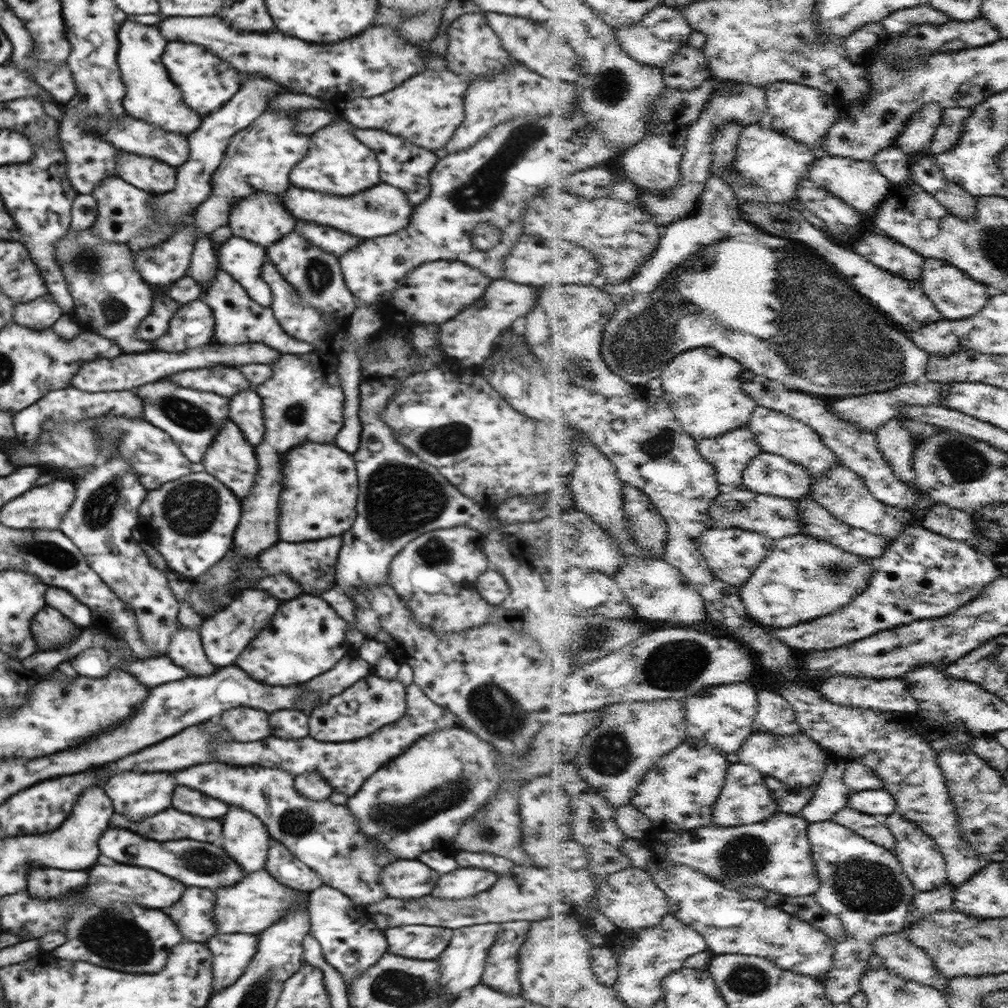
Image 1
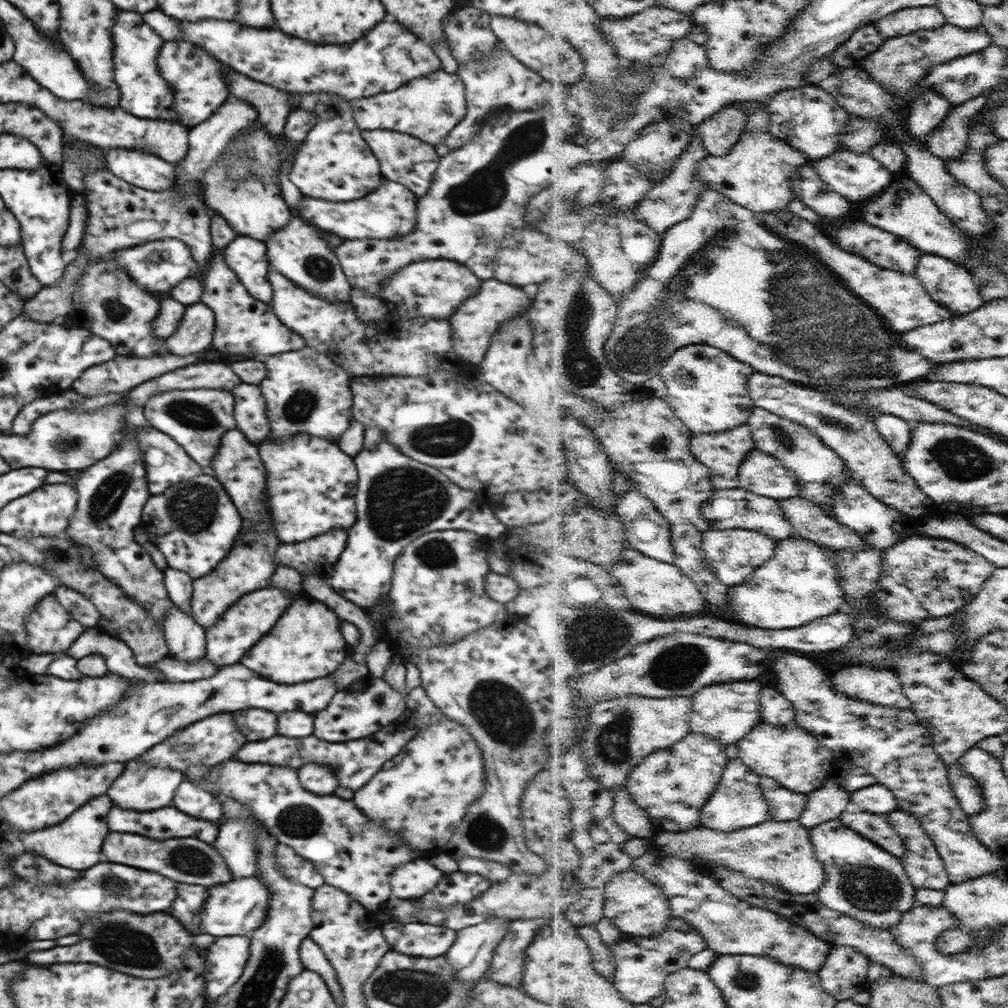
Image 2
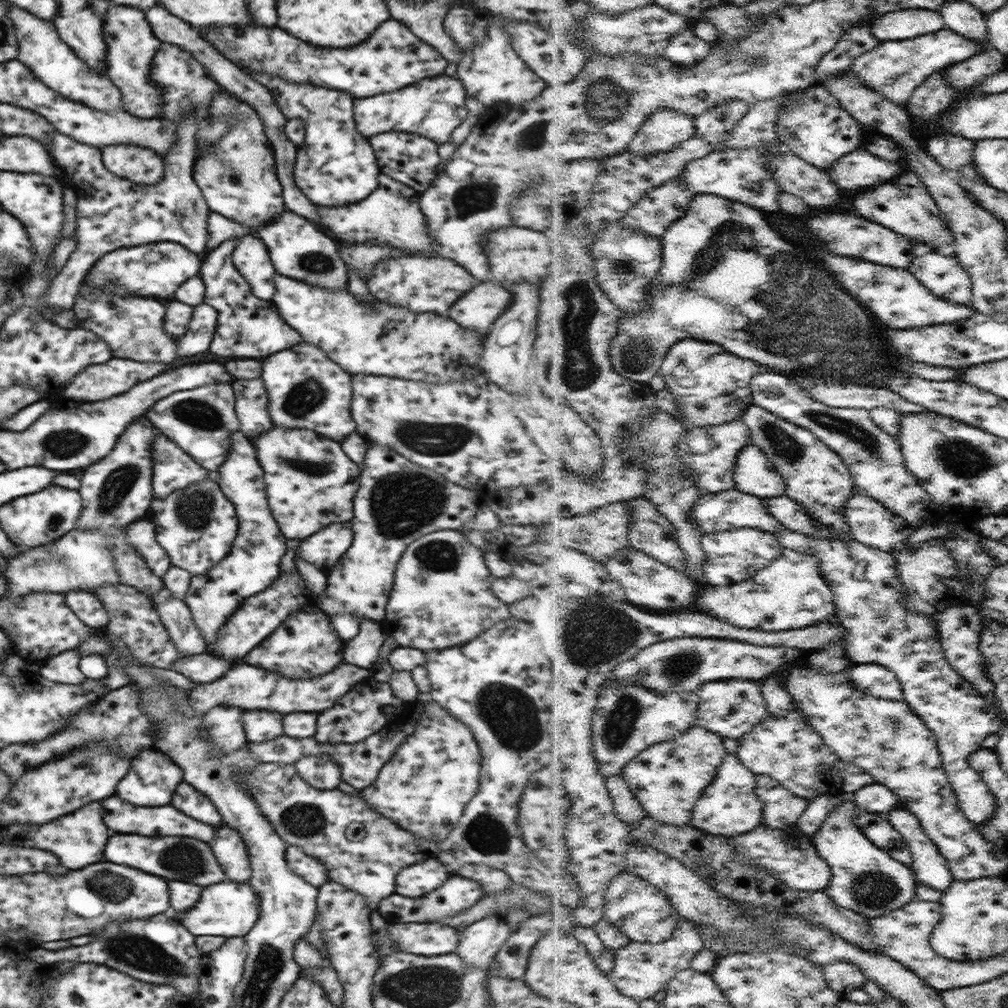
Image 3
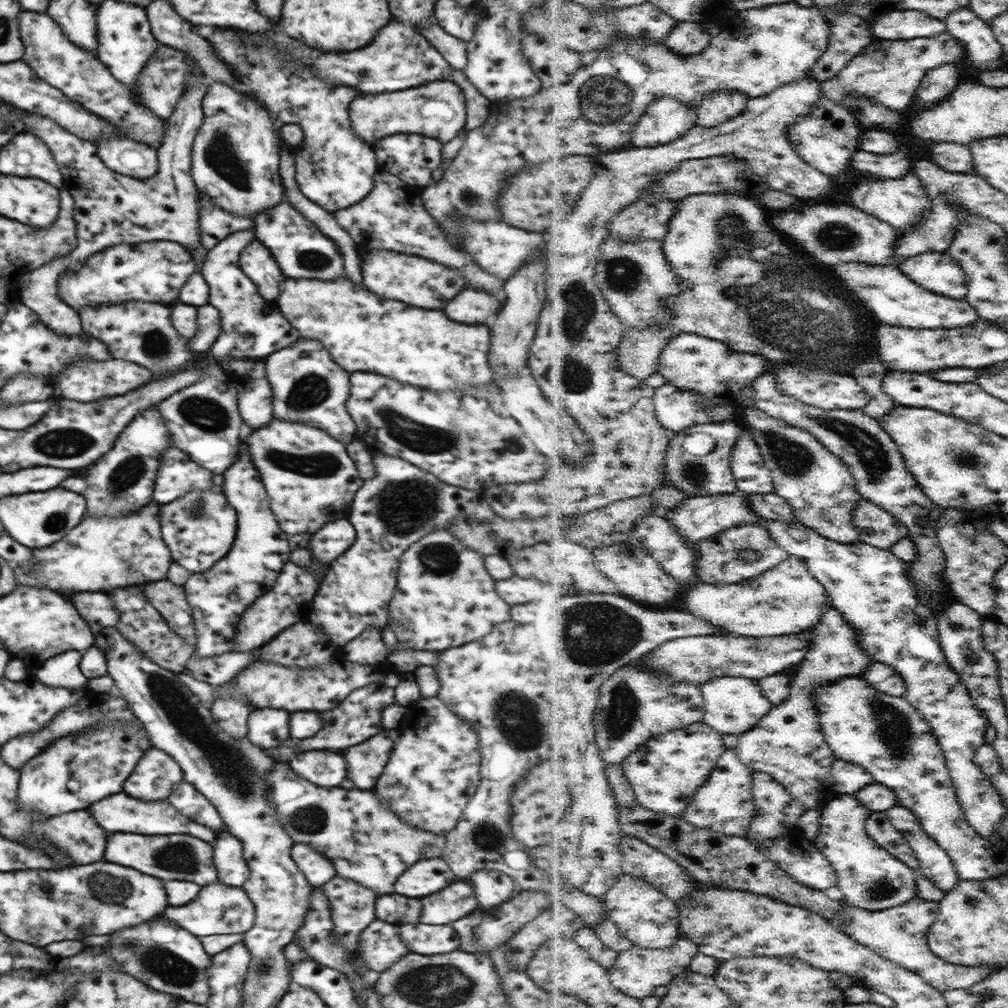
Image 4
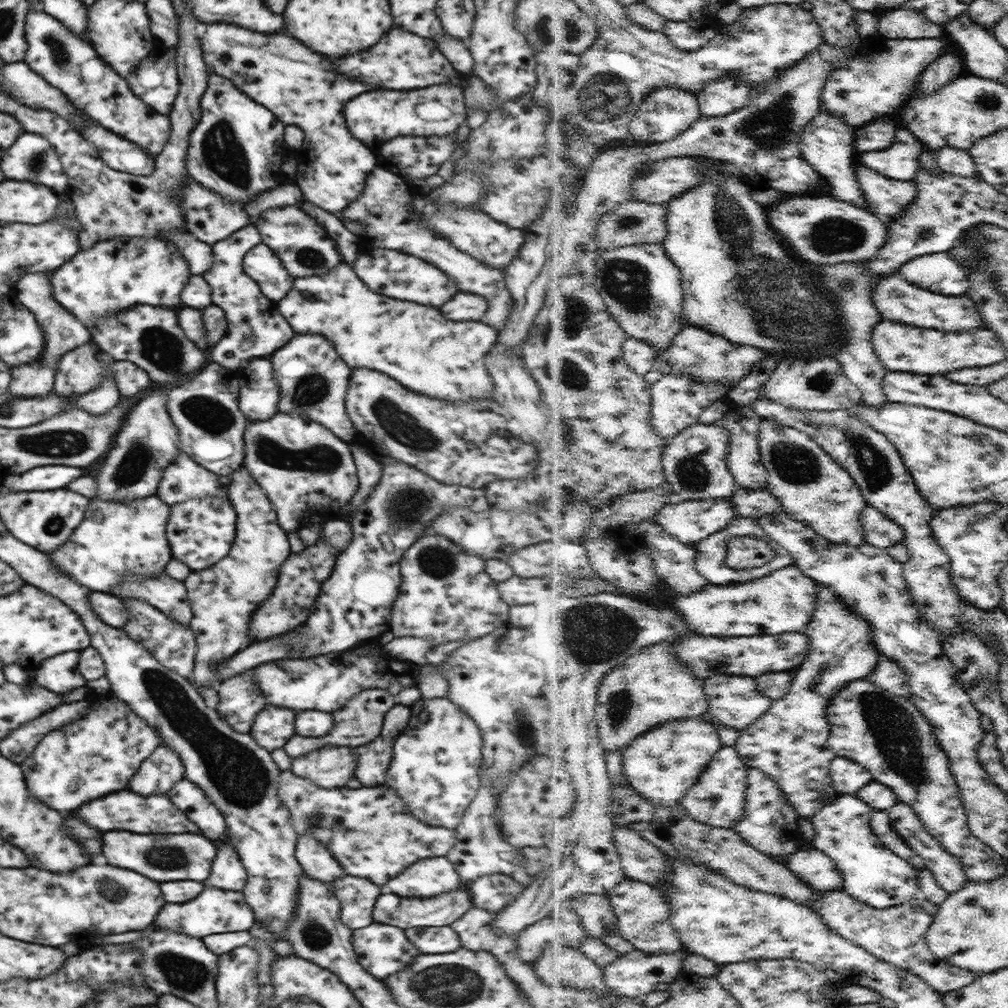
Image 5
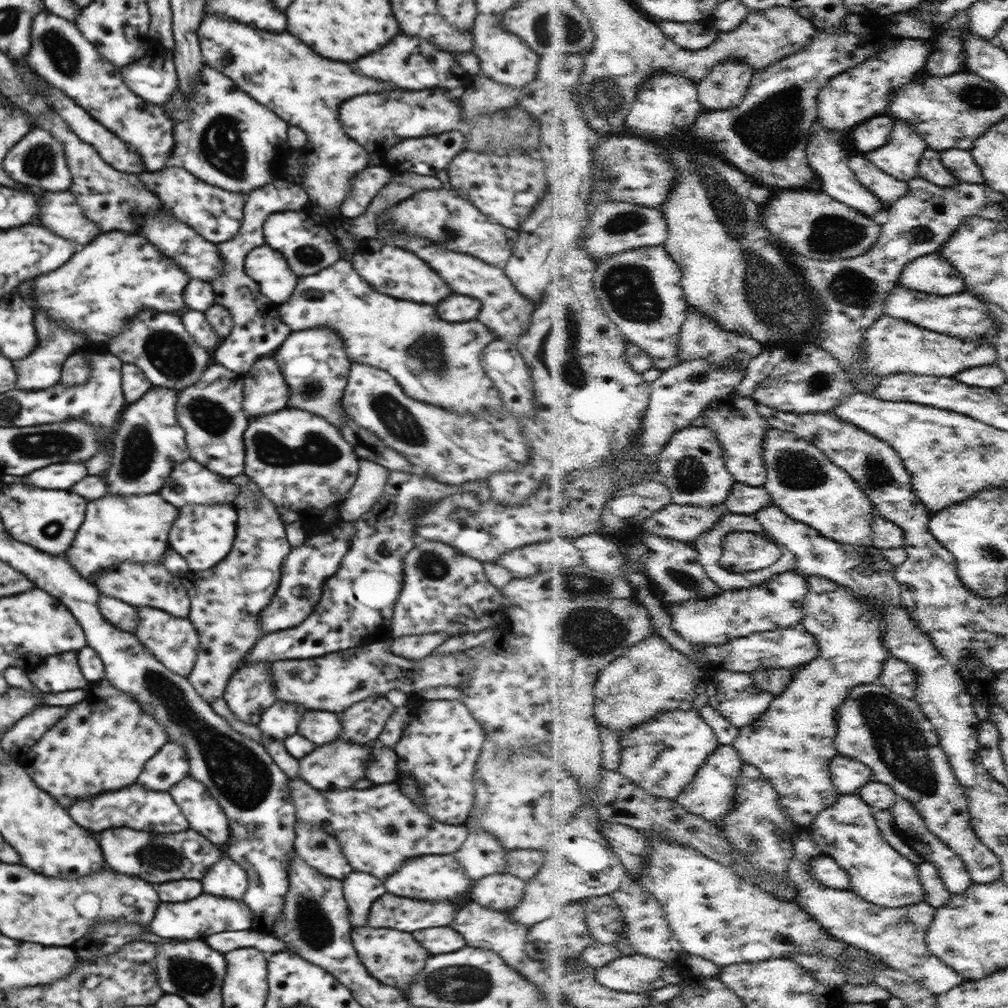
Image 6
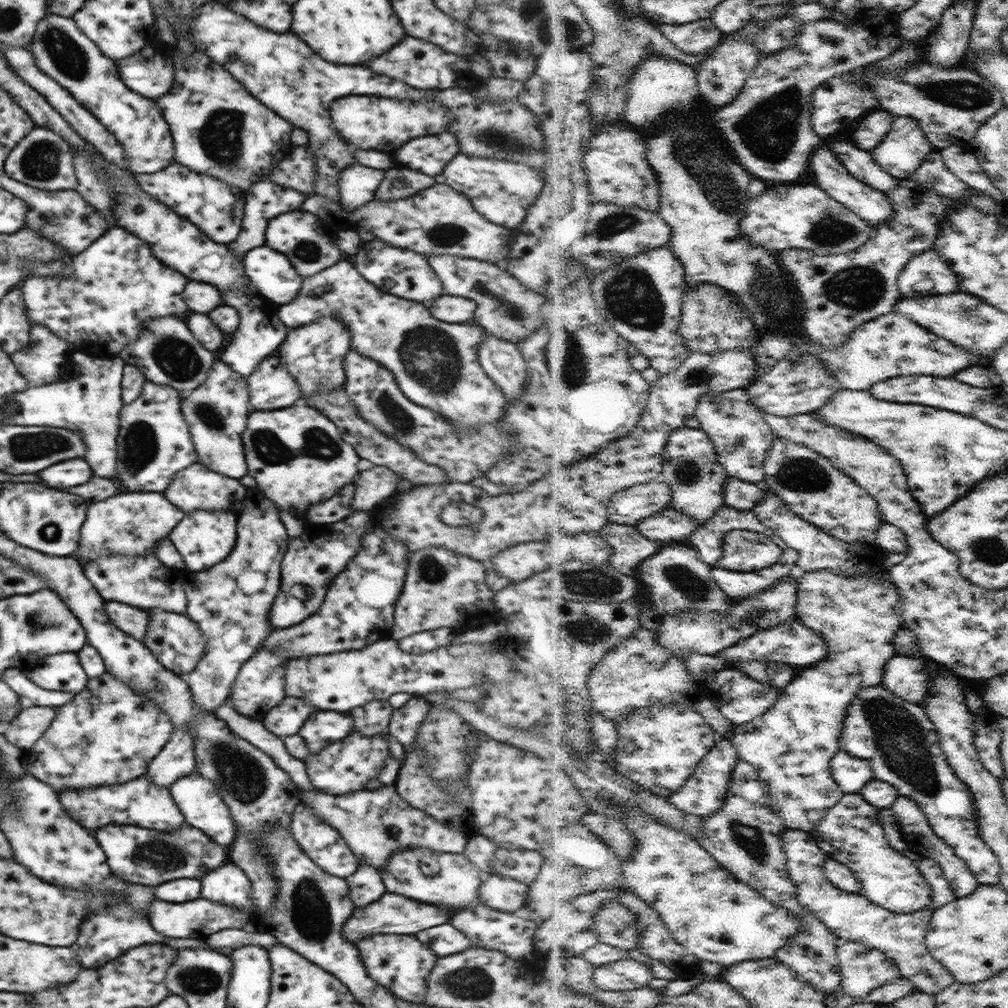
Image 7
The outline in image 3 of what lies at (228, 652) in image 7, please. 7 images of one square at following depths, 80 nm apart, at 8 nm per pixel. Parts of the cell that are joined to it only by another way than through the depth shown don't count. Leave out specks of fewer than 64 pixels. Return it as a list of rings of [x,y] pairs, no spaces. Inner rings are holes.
[[[240,430],[233,434],[226,460],[217,470],[220,478],[217,483],[225,497],[235,506],[239,520],[238,534],[230,554],[217,562],[206,574],[192,575],[189,589],[183,600],[191,610],[196,627],[200,630],[206,649],[211,655],[218,632],[230,615],[239,608],[245,598],[266,590],[281,575],[280,560],[287,553],[287,538],[274,524],[274,518],[268,510],[264,471],[257,459],[256,449]]]

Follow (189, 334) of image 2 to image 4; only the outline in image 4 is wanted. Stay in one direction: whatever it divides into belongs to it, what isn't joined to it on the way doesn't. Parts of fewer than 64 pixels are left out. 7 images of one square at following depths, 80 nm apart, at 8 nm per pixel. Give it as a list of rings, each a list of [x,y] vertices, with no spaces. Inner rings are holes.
[[[214,305],[197,307],[196,334],[188,340],[187,346],[192,352],[206,352],[221,333],[221,316]]]

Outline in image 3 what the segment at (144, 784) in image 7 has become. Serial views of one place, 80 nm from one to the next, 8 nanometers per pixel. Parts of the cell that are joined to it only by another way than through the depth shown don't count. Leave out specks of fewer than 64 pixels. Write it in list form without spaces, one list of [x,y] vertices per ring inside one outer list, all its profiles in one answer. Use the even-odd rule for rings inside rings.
[[[110,796],[104,800],[103,808],[104,824],[110,830],[122,834],[142,834],[142,836],[186,836],[211,843],[216,836],[217,827],[188,818],[186,814],[178,812],[174,806],[158,806],[158,808],[142,808],[142,806],[130,806],[128,802],[122,802],[118,796]]]

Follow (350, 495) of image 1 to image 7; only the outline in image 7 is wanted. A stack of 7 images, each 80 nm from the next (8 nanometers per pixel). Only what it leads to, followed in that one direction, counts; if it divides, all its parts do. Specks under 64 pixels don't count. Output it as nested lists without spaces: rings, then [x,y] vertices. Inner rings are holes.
[[[294,404],[278,410],[256,410],[249,413],[246,430],[242,433],[245,461],[248,474],[254,478],[257,487],[276,506],[291,510],[302,517],[309,506],[324,502],[338,494],[344,486],[357,478],[360,457],[348,444],[334,425],[318,409],[306,404]]]

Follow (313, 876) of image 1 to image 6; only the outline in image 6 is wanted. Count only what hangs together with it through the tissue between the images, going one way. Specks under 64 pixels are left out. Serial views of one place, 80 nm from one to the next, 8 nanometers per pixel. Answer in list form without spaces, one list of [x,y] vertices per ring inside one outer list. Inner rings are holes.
[[[295,821],[295,853],[322,875],[342,880],[353,868],[341,853],[337,838],[324,832],[319,826]]]

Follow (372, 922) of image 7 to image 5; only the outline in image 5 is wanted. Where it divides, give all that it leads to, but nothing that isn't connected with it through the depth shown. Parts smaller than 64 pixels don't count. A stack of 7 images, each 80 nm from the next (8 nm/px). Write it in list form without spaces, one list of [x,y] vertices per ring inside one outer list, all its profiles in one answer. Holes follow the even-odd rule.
[[[467,886],[458,887],[456,890],[440,894],[432,898],[407,898],[396,894],[384,892],[377,900],[373,908],[373,922],[383,925],[397,926],[398,928],[414,928],[414,926],[448,926],[460,916],[464,916],[472,907],[471,894]]]

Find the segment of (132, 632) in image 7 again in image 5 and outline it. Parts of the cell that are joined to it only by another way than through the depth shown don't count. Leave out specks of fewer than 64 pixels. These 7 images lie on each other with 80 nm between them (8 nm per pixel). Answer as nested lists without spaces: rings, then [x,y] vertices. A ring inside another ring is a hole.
[[[93,591],[89,596],[89,605],[98,619],[114,629],[123,629],[128,624],[127,608],[114,594]]]

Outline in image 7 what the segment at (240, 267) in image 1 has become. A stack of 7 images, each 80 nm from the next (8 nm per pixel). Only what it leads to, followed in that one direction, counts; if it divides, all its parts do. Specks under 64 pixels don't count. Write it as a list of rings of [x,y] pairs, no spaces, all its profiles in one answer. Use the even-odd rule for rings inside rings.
[[[264,244],[252,248],[242,257],[246,278],[256,284],[255,287],[266,300],[279,306],[296,298],[304,278],[296,273],[285,254]]]

